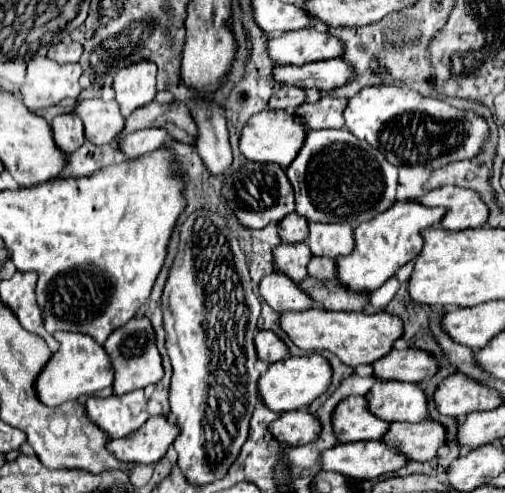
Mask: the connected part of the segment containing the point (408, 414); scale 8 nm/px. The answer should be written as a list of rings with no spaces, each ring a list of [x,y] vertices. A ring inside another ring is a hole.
[[[375,382],[365,394],[371,414],[385,422],[423,422],[427,420],[425,392],[409,382]]]

